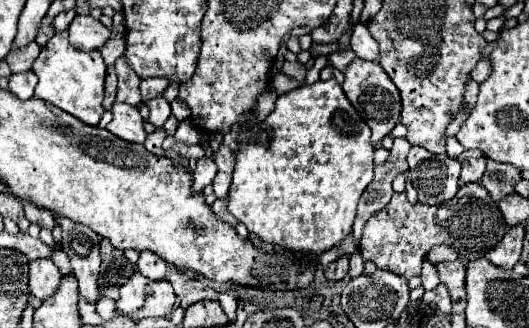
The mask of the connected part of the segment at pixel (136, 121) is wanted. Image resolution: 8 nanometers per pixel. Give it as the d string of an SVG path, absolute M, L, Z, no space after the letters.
M116 101L112 107L112 115L114 117L106 127L110 133L130 143L144 143L146 131L144 131L144 121L140 117L138 107Z

